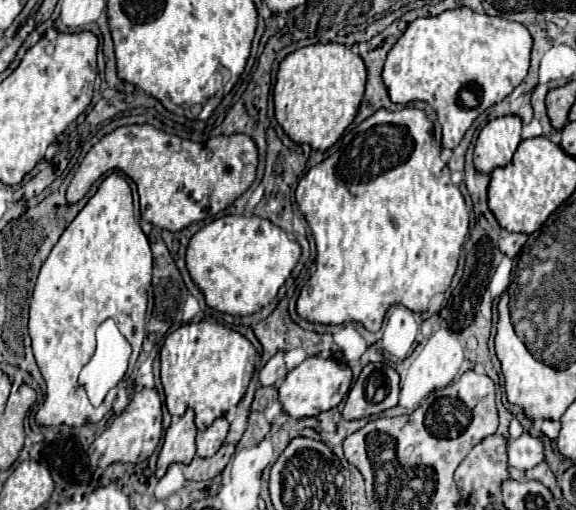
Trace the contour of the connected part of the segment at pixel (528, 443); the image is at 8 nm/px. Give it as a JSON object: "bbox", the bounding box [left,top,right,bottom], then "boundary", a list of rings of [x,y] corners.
{"bbox":[508,433,544,469],"boundary":[[[522,433],[518,439],[508,443],[508,463],[516,469],[532,469],[544,459],[544,441],[540,437]]]}

